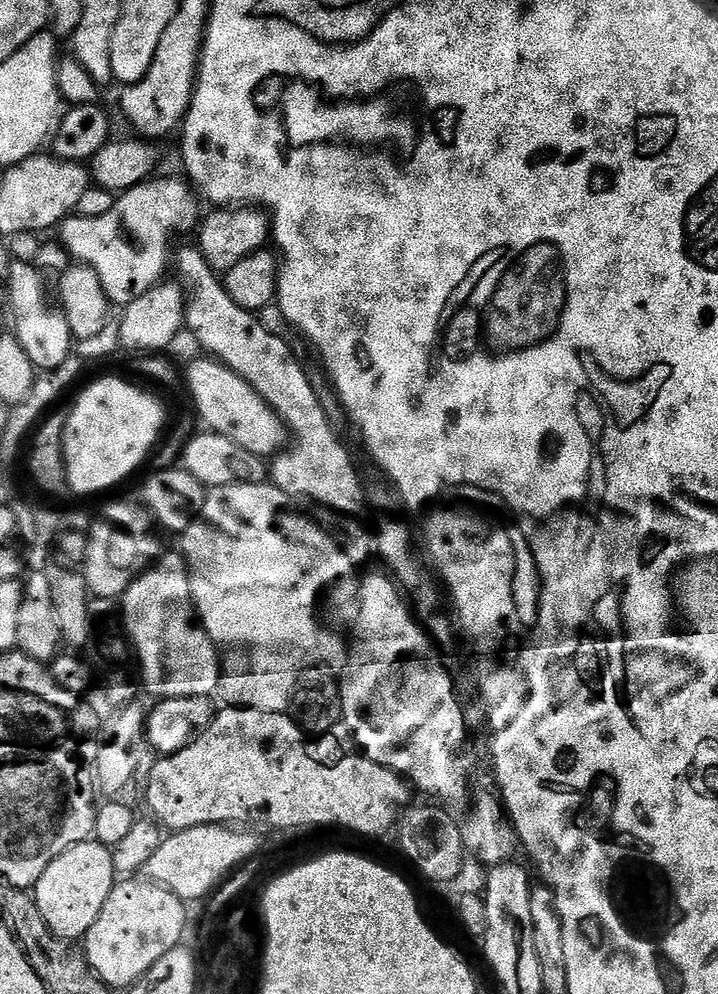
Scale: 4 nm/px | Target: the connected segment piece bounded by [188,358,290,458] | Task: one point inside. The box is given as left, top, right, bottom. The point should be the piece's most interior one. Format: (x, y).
(227, 405)

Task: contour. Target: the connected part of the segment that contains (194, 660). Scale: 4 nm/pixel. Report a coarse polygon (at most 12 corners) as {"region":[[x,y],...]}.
{"region":[[165,551],[122,597],[144,688],[211,697],[220,654]]}

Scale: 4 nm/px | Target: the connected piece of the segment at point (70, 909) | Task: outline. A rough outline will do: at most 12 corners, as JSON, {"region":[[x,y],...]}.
{"region":[[84,840],[46,866],[35,902],[80,942],[117,882],[112,849]]}

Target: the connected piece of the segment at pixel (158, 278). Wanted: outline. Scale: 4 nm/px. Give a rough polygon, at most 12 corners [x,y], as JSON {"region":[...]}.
{"region":[[149,178],[59,243],[113,305],[161,283],[172,235],[193,231],[187,179]]}

